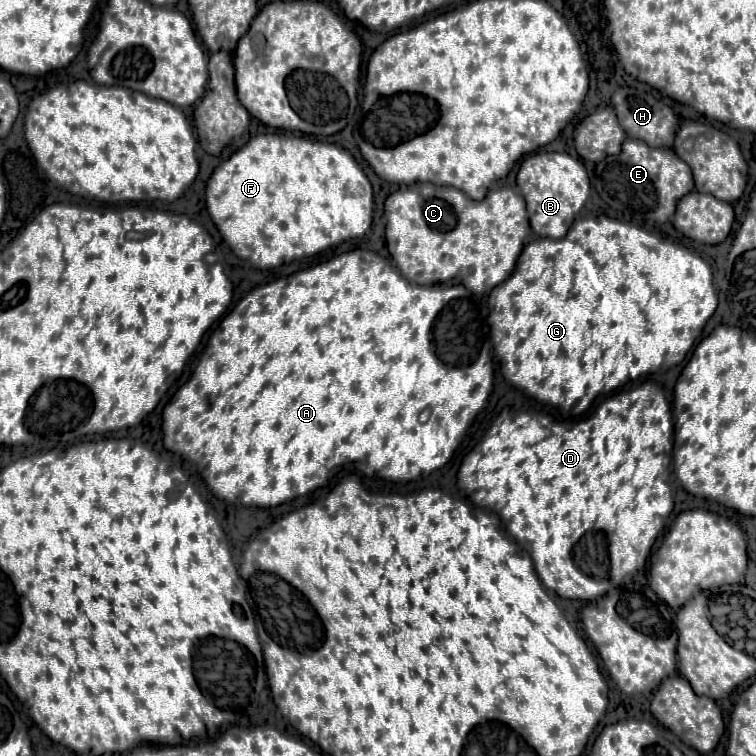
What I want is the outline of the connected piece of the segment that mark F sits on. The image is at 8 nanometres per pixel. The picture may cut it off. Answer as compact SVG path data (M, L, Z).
M269 133L269 135L255 135L251 137L251 141L239 149L237 153L231 155L231 159L223 161L211 175L209 183L207 183L207 191L205 191L205 197L207 197L207 211L213 219L213 223L217 225L219 233L223 235L223 239L227 241L227 245L233 249L233 253L245 261L251 261L257 269L273 269L273 267L279 267L283 263L291 263L291 261L297 261L297 259L307 259L307 257L313 257L337 243L343 243L347 239L357 239L357 237L363 237L371 223L373 223L373 187L367 179L367 175L363 173L363 169L359 167L359 163L353 159L353 155L339 147L339 145L331 145L331 143L321 143L321 141L309 141L309 139L303 139L303 137L291 137L291 135L277 135L277 133Z

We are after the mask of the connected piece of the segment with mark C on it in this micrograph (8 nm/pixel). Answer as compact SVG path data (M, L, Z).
M415 183L389 195L389 199L385 201L385 219L387 249L405 279L417 285L455 281L463 283L469 291L475 291L479 295L489 293L493 287L511 277L511 271L515 271L515 263L519 259L519 251L523 251L527 237L531 235L525 199L507 186L491 188L483 201L473 201L467 199L463 191L453 187Z

